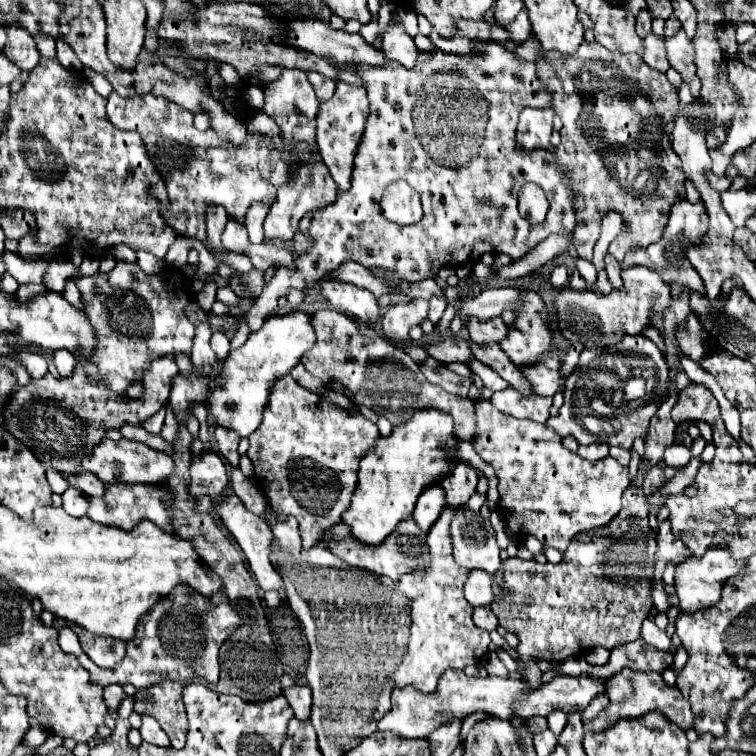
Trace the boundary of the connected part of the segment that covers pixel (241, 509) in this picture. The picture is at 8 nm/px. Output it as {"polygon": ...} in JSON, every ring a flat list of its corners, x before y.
{"polygon":[[235,494,227,496,227,498,217,506,217,512,219,512,223,524,229,528,229,532,235,536,237,544,241,546,241,550,245,552,245,556,247,556,247,560,249,560,249,566,251,566,251,572,255,574,255,578,257,578,261,590,275,590,275,592,279,592,279,596,281,596,283,602,285,602,285,584,283,584,283,578,281,578,281,574,275,570,275,566,273,566,271,560,269,560,269,552,271,552,269,548,271,548,271,542,273,542,273,532,271,532,271,528,267,526,267,522,265,522,261,516,251,514]]}

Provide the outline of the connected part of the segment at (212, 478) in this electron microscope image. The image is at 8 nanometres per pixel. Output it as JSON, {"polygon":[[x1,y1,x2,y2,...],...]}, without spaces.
{"polygon":[[205,452,201,458,191,458,191,494,211,496,219,500,227,494,229,478,225,462,215,452]]}

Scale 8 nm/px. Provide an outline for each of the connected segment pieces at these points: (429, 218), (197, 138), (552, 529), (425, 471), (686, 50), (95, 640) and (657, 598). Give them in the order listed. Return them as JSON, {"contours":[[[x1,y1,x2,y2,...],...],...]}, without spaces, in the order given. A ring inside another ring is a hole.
{"contours":[[[491,42,487,54,467,62,447,58,435,50,411,70,395,62,387,62,383,68,359,66,359,70,371,102,371,114,355,156,351,188,345,194,341,192,333,204,315,212,311,228,307,230,315,240,313,246,293,262,293,270,279,268,271,282,265,284,261,296,253,300,251,310,245,314,251,332,259,330,259,324,263,324,263,320,277,308,277,298,285,296,287,288,293,286,301,290,307,284,323,278,345,260,355,260,367,268,379,266,397,270,403,280,419,282,435,276,443,266,479,260,479,254,483,252,507,254,513,260,519,260,549,234,569,232,575,226,575,194,571,190,571,174,559,168,555,154,531,152,523,156,523,152,511,152,519,112,527,106,551,108,553,96,537,76,535,62,523,60,503,44],[395,180,407,180,421,196,423,218,415,226,399,226,381,216,381,194],[527,182,535,182,547,194,549,212,541,224,553,224,553,232,529,232,529,228,535,230,537,224,531,224,519,216,517,194]],[[111,92,107,98,107,116,111,116,115,126,133,128,143,136,171,200,169,210,163,212,165,222,177,234,185,234,197,242,205,242,207,208,223,206,231,220,245,224,245,214,253,202,271,206,277,188,295,176,293,166,283,160,283,152,271,148,265,140,255,138,253,142,247,138,241,146,235,146,211,128,199,132,193,126,193,114,163,96,143,94,121,98,117,92]],[[485,398,476,402,473,446,475,452,495,468,501,494,497,508,511,534,533,534,541,544,563,552,575,534,609,524,621,510,621,494,629,486,627,466,621,466,611,456,595,462,583,460,563,446,561,436,555,434,553,428,531,420,519,420,487,406,491,404],[551,462,561,462,563,466,553,468]],[[435,408,417,410,415,416,395,426,387,438,379,438,373,452,367,452,359,462,359,482,353,492,351,506,343,512,343,524,349,526,351,536,367,546,379,546,399,522,411,518,415,502,423,488,445,476,455,458,441,452,441,446,455,448,453,420]],[[679,30,675,36,665,40,667,44,667,56,669,64,683,76,683,80,691,86,691,94,699,98,701,90,701,80,697,76,697,66,695,66,695,48,691,38,687,38,685,30]],[[75,628,75,632,79,634,79,642,83,650,97,666,111,668,123,660,125,646,127,646,125,640,107,640,103,636,91,636,91,632,81,628]],[[659,580,653,584,653,604,657,612,667,612,669,610,669,594,665,592,665,582]]]}

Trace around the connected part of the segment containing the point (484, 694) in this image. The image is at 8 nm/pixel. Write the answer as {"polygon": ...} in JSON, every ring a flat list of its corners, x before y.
{"polygon":[[447,670,439,678,441,686,431,692,423,694,413,686,395,688,391,694,393,708,379,720,379,730,391,730,401,734,403,738,427,738,437,726,449,724,453,720,461,720,473,712,487,712,489,716,497,716,503,720,511,720,515,716,527,720,531,716,547,716,553,710,563,710,565,714,577,712,579,708,585,708,591,698,595,698,599,692,603,692,603,680,593,680,587,674,573,678,573,676,555,676,547,684,531,686,525,680,511,680,511,678,473,678,467,676,461,670]]}

